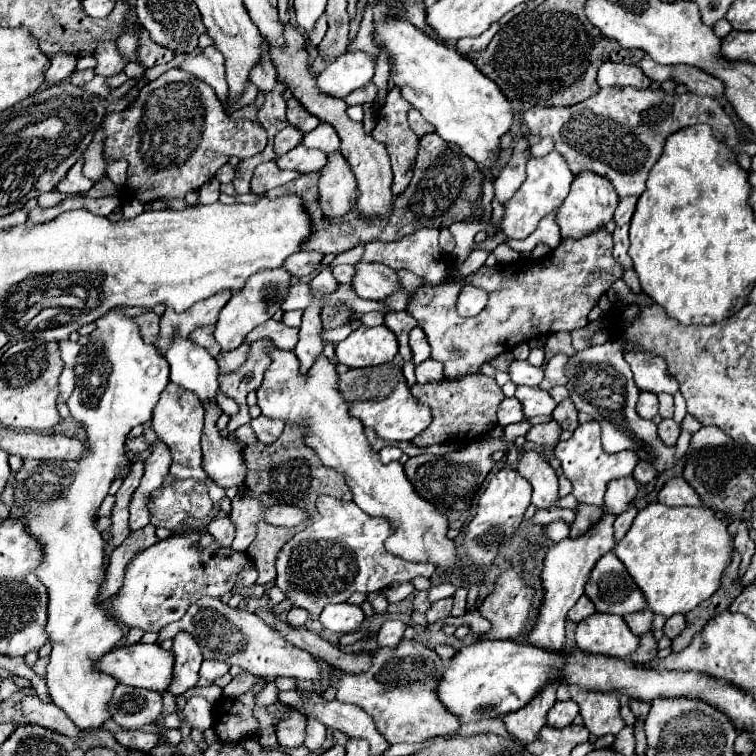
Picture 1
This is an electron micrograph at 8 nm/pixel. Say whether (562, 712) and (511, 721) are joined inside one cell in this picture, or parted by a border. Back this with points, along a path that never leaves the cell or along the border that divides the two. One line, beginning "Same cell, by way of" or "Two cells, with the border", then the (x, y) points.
Two cells, with the border (548, 724), (547, 713), (549, 712), (549, 709), (551, 709), (551, 707), (556, 703), (556, 701)

